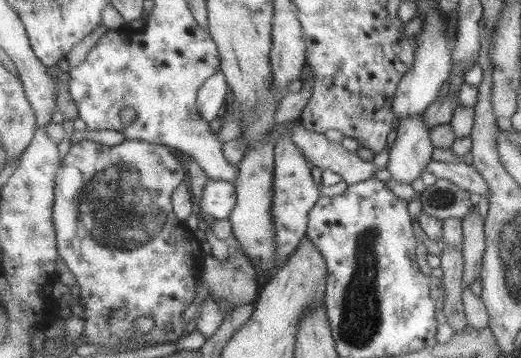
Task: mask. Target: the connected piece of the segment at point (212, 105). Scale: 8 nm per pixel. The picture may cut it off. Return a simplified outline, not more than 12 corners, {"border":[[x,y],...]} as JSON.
{"border":[[218,67],[198,93],[198,110],[212,121],[227,105],[224,76]]}

